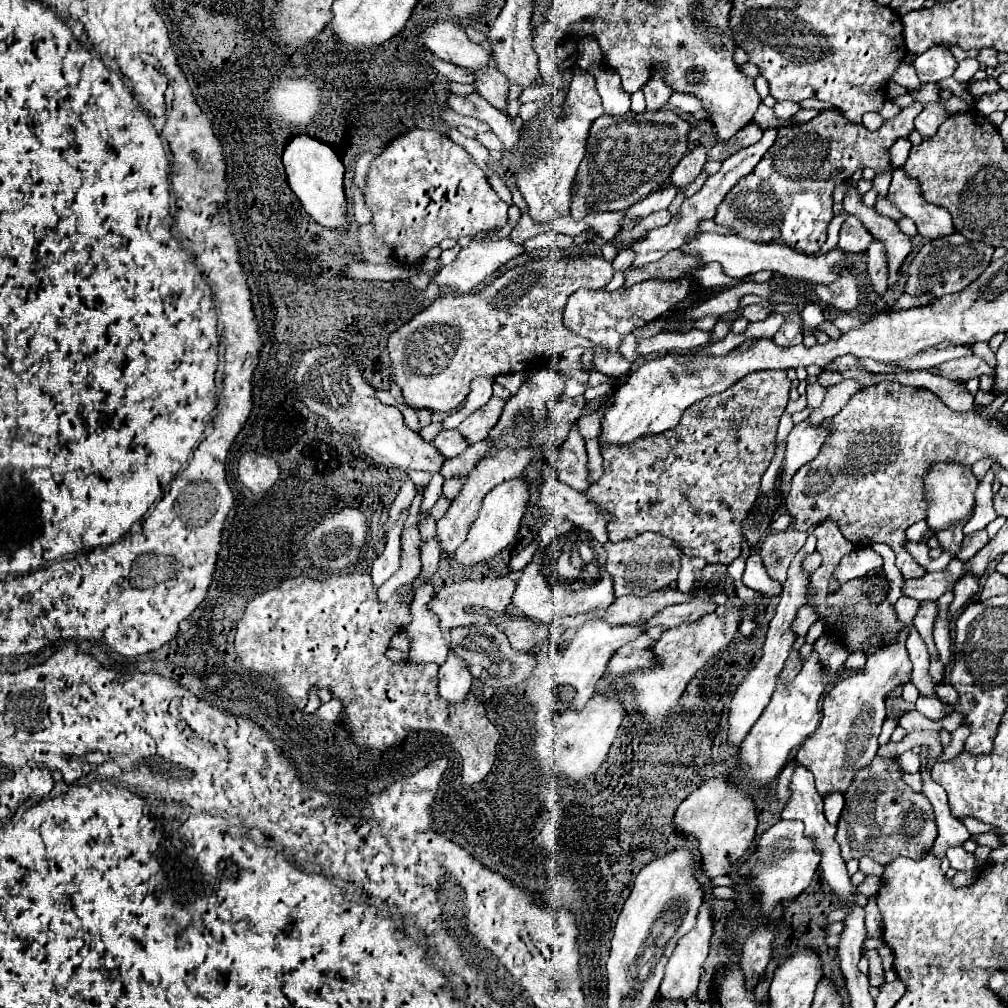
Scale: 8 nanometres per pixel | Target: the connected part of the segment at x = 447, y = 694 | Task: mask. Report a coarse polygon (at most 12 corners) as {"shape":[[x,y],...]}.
{"shape":[[458,656],[438,670],[438,694],[450,704],[468,698],[472,676]]}

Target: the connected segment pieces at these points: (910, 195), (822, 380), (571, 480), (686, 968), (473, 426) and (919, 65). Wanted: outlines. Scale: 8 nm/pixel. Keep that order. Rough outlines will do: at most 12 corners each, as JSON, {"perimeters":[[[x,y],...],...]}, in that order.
{"perimeters":[[[894,168],[888,200],[922,238],[954,232],[948,210],[926,202],[920,182]],[[823,371],[817,377],[825,388],[842,382],[839,372]],[[578,422],[562,446],[548,444],[548,460],[562,482],[588,488],[586,448]],[[702,904],[698,922],[666,966],[658,996],[688,1000],[708,956],[712,918]],[[492,396],[456,430],[468,444],[484,440],[504,400]],[[932,46],[914,58],[922,82],[952,76],[956,60],[946,46]]]}

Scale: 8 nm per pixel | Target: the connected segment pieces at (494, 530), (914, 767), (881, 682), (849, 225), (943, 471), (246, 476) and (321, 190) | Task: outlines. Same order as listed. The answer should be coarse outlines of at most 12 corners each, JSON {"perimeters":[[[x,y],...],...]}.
{"perimeters":[[[522,478],[484,496],[464,544],[470,568],[496,558],[514,540],[528,504]],[[904,752],[896,760],[906,772],[918,772],[916,752]],[[918,600],[896,602],[898,642],[822,698],[798,748],[822,798],[848,790],[878,750],[884,698],[910,682],[906,626]],[[856,216],[842,224],[838,246],[864,252],[872,240]],[[954,462],[928,470],[926,522],[946,530],[972,516],[978,480]],[[246,452],[238,476],[254,494],[274,486],[280,468],[268,456]],[[306,134],[282,152],[288,186],[322,226],[346,224],[344,166]]]}

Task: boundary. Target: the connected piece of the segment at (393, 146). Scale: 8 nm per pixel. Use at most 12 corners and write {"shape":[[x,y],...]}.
{"shape":[[436,130],[366,172],[374,236],[408,264],[508,224],[474,158]]}

